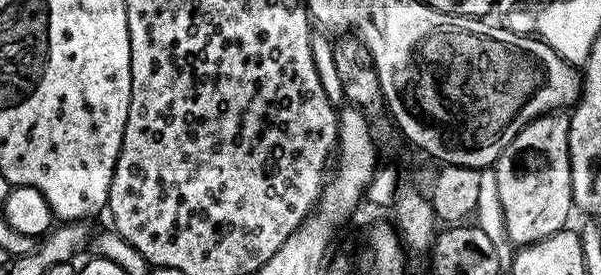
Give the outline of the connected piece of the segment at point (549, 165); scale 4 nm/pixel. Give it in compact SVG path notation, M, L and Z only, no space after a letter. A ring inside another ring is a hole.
M565 112L546 113L528 122L494 162L492 168L502 208L502 225L511 246L536 245L567 228L569 221L566 220L574 209L569 130L570 119Z

